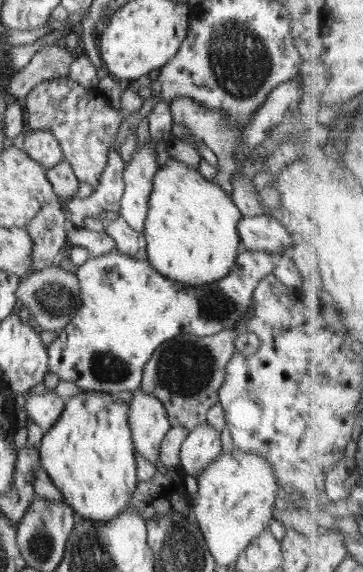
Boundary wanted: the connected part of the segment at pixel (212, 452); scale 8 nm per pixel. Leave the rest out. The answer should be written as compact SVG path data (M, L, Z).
M207 421L189 431L182 442L179 469L184 474L195 476L222 454L220 432Z

